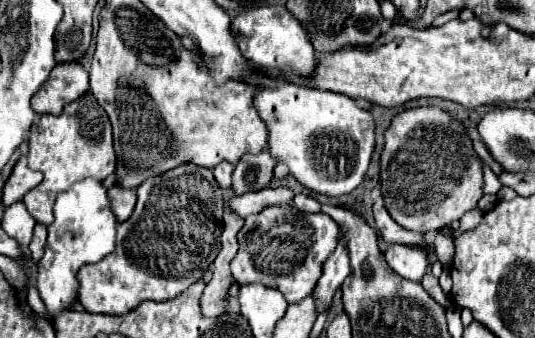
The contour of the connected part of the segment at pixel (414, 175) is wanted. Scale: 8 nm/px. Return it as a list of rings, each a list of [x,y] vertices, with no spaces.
[[[411,108],[393,118],[381,152],[381,188],[385,208],[399,226],[425,234],[477,206],[483,196],[483,170],[463,130],[463,124],[441,108]]]

